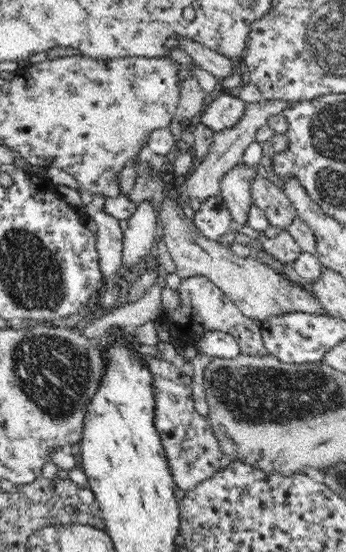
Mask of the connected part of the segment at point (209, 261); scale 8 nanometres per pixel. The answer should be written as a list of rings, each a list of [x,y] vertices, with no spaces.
[[[138,162],[137,181],[126,197],[136,204],[140,201],[152,201],[159,222],[159,237],[163,238],[168,247],[170,257],[176,264],[175,273],[181,279],[200,276],[209,278],[234,301],[246,317],[258,322],[291,312],[325,314],[323,306],[314,294],[298,283],[290,281],[283,273],[276,272],[256,258],[239,258],[229,246],[202,235],[192,223],[192,219],[186,217],[182,208],[177,205],[173,186],[168,178],[154,173],[148,162]]]

